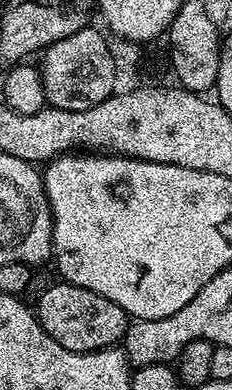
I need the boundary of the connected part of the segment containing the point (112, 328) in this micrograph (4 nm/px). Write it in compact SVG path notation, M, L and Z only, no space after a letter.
M58 280L55 286L48 287L39 296L36 317L44 332L48 332L56 344L77 354L117 347L125 339L128 325L128 315L120 304L65 280Z

